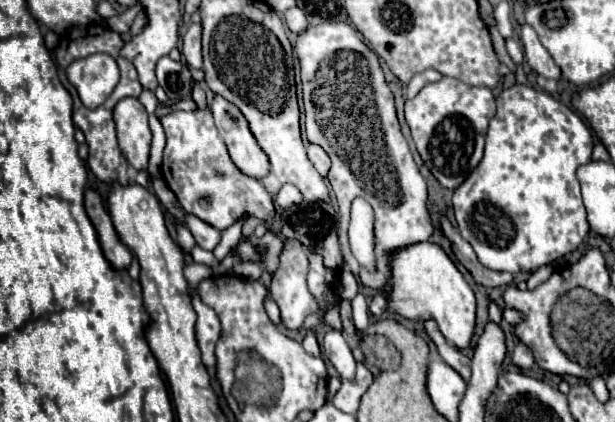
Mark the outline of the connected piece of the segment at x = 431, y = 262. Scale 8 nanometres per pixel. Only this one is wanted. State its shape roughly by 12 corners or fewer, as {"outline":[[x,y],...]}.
{"outline":[[434,242],[390,252],[390,280],[372,298],[420,324],[434,320],[466,348],[476,298]]}

